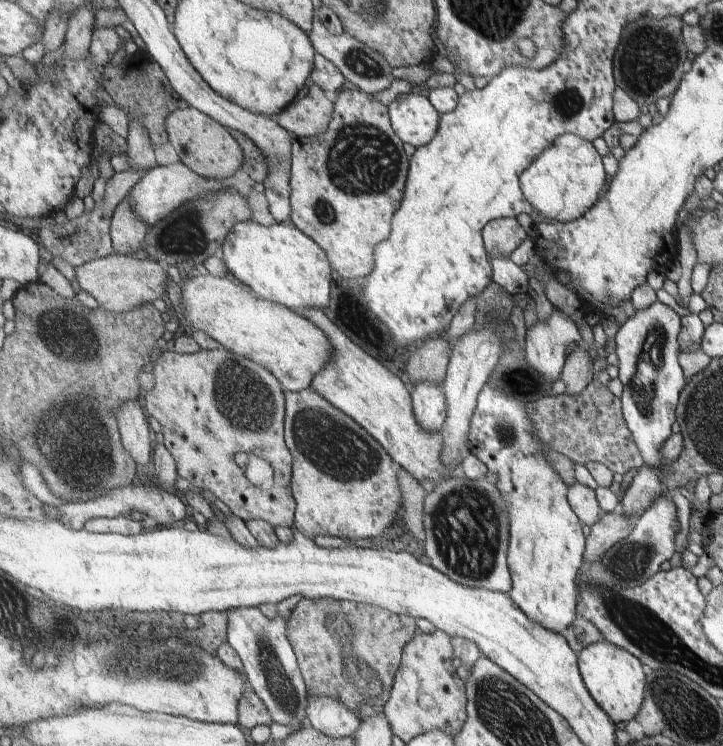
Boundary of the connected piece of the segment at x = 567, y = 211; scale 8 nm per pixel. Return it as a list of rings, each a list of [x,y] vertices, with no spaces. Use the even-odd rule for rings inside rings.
[[[573,133],[561,135],[532,165],[522,172],[520,185],[526,200],[546,218],[566,223],[581,218],[601,196],[607,180],[601,154],[591,141]]]

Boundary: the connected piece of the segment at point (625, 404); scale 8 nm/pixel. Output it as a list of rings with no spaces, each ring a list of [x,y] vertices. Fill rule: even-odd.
[[[657,301],[620,325],[615,336],[615,352],[618,358],[618,378],[623,384],[622,407],[628,427],[640,448],[644,462],[662,469],[667,463],[661,458],[661,443],[671,434],[671,422],[676,415],[677,394],[683,386],[679,370],[679,316],[669,306]]]

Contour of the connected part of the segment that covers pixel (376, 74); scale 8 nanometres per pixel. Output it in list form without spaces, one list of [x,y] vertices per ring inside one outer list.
[[[318,16],[315,18],[309,36],[316,52],[325,55],[333,64],[336,64],[344,72],[345,78],[355,84],[357,88],[374,95],[377,92],[387,90],[391,86],[394,79],[393,67],[381,53],[378,53],[363,41],[357,40],[348,32],[342,35],[334,35]]]

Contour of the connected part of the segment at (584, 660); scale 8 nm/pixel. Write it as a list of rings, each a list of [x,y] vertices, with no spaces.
[[[603,641],[593,643],[579,654],[580,671],[589,692],[615,722],[629,722],[641,712],[647,686],[647,668],[632,652]]]

